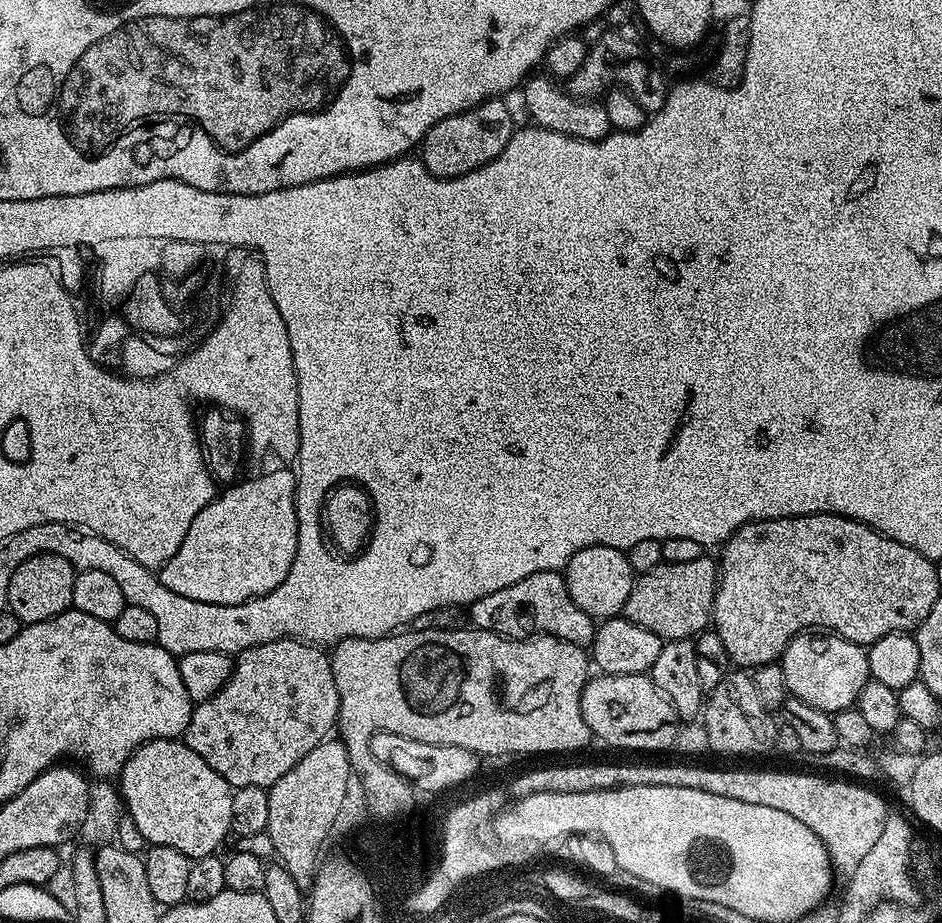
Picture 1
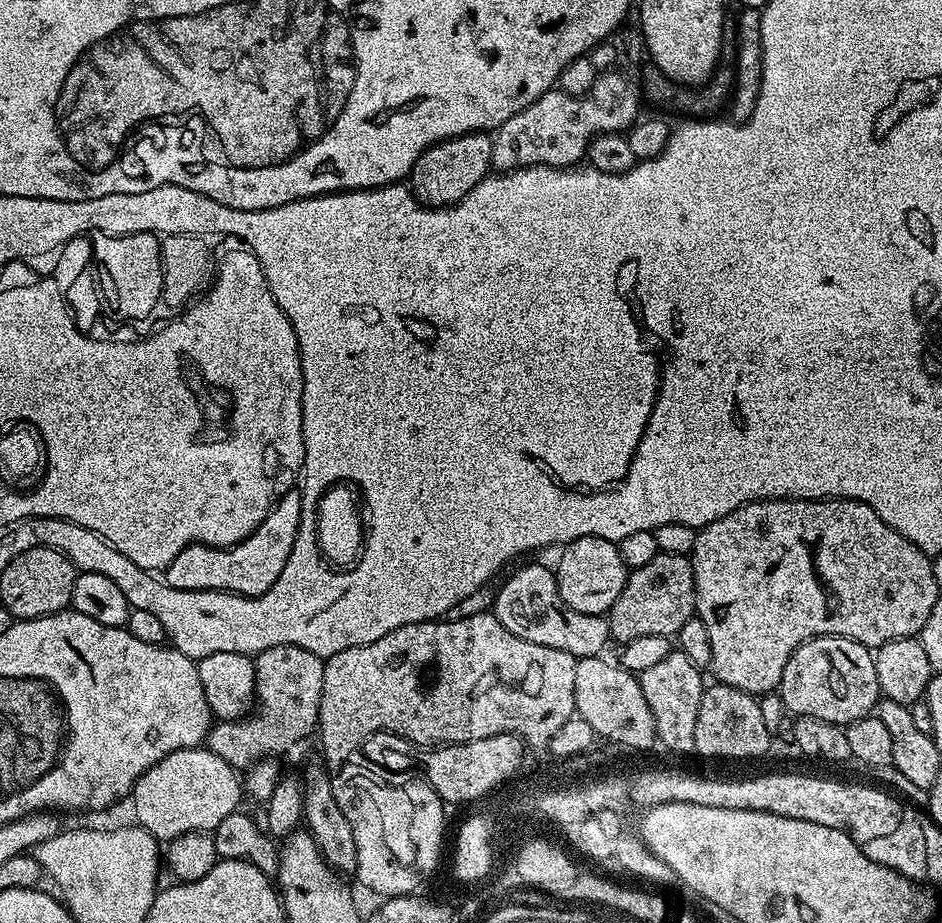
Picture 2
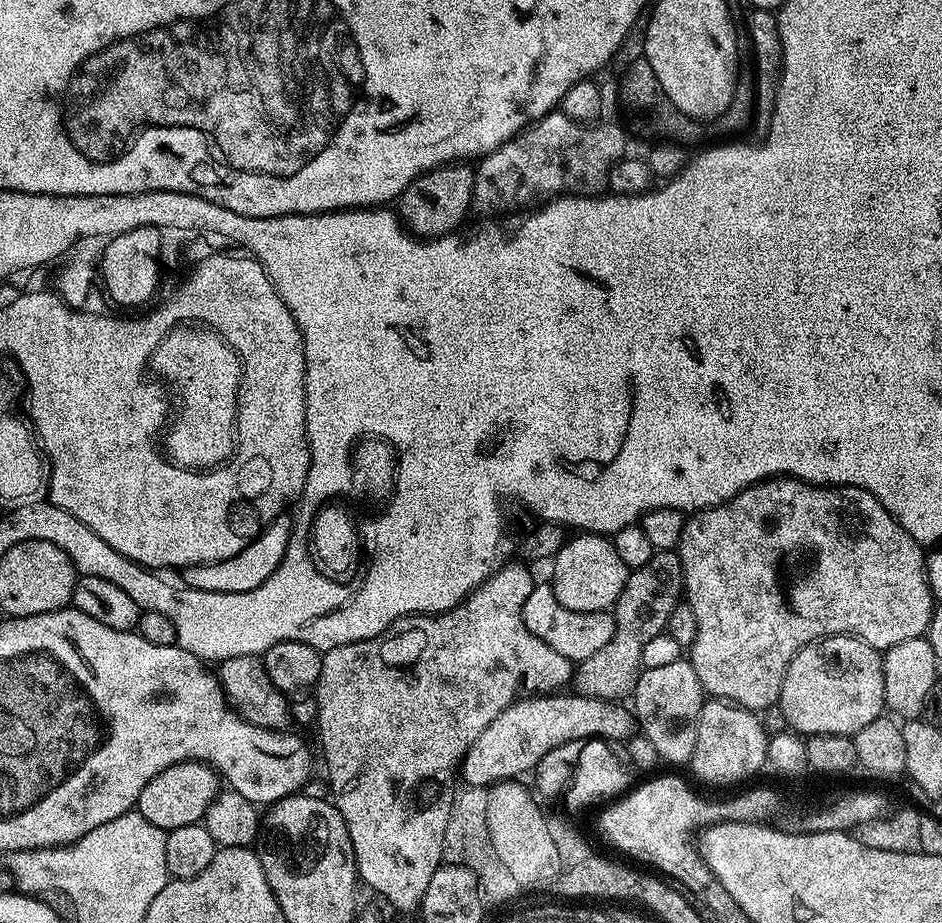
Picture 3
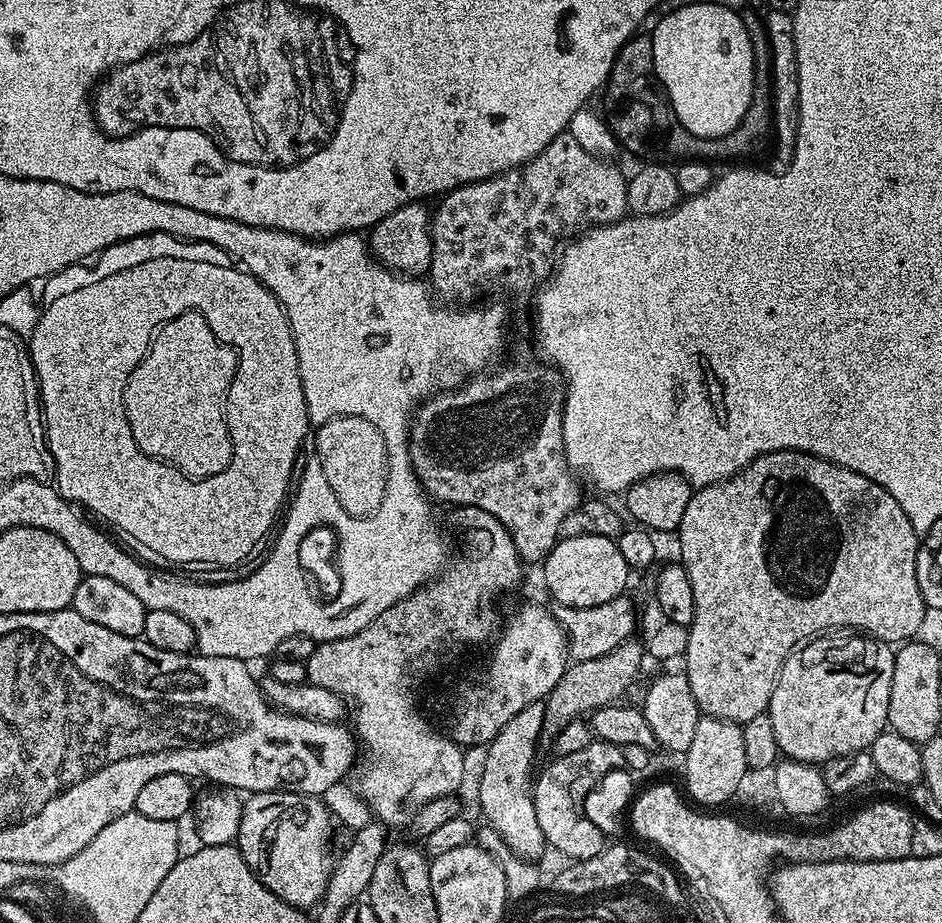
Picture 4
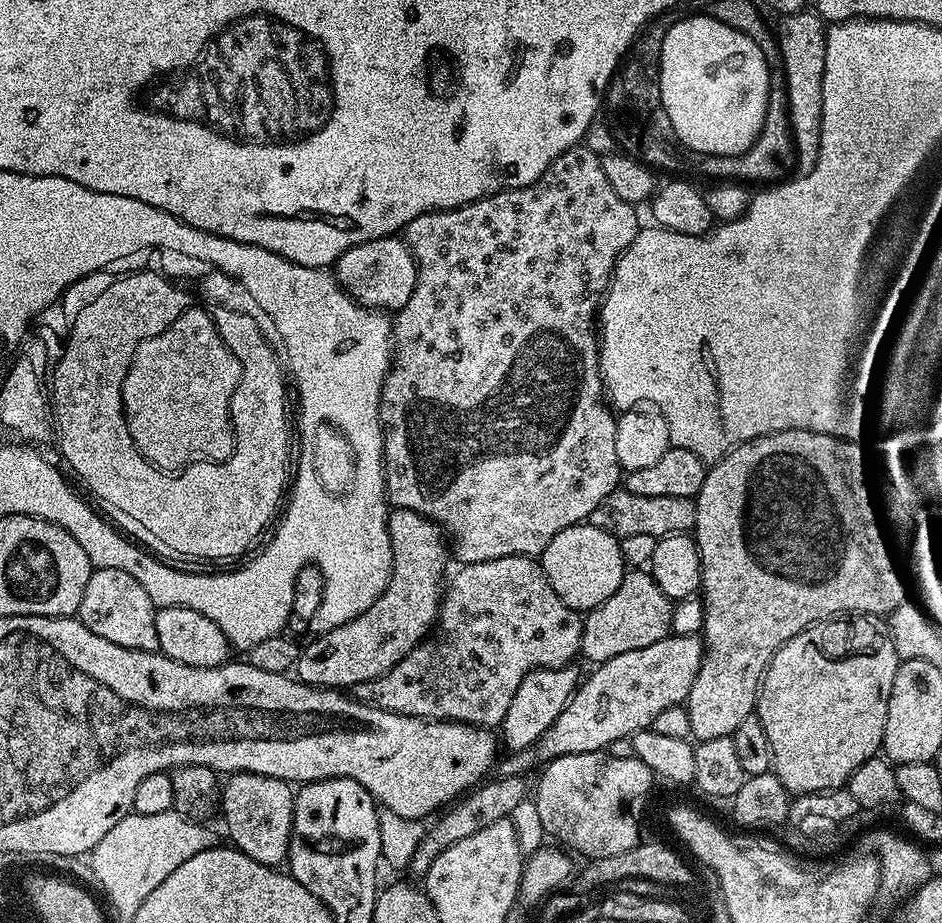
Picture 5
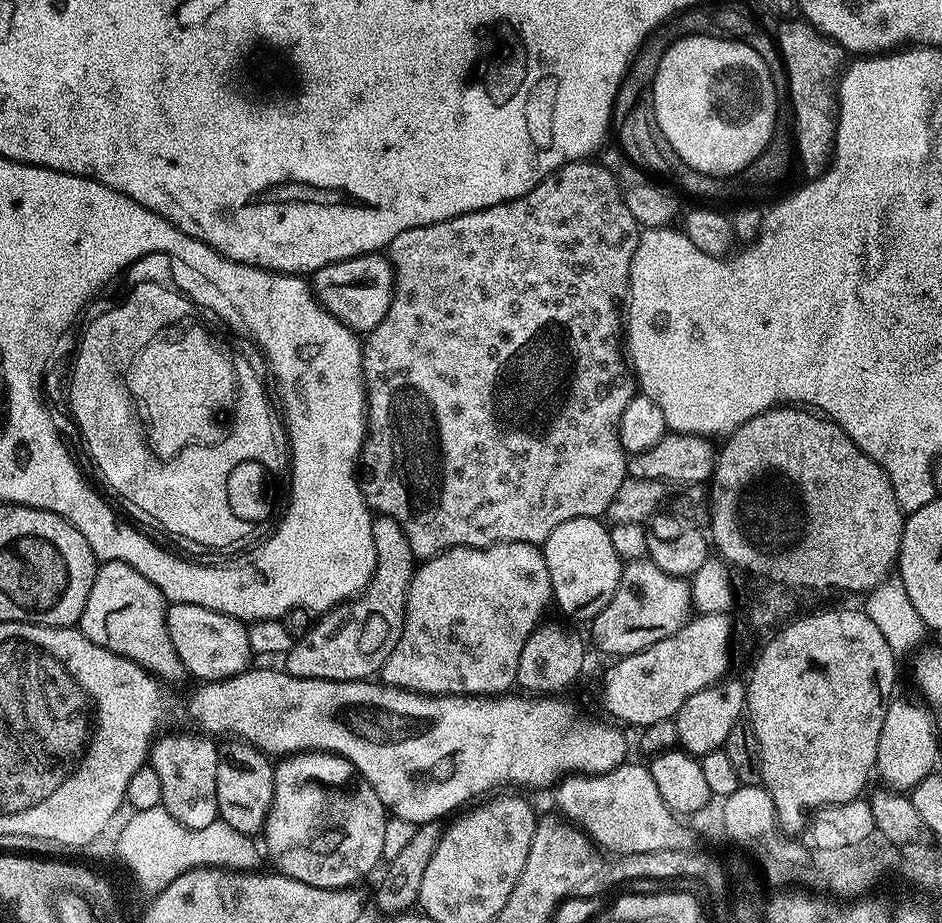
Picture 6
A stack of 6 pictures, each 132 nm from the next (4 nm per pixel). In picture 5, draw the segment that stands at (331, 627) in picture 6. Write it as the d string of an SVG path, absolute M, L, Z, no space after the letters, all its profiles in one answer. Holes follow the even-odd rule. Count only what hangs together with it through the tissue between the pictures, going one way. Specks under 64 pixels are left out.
M392 508L388 513L388 534L390 536L390 550L392 551L392 573L388 579L386 590L382 590L382 594L378 598L378 602L374 602L374 606L370 606L370 610L366 610L362 614L358 614L358 618L354 618L350 622L346 622L342 626L338 626L329 632L321 632L308 645L304 644L299 660L294 667L295 679L299 680L301 684L310 684L322 688L335 688L337 690L347 689L349 686L357 684L358 682L366 682L373 680L379 676L383 676L385 672L389 672L395 664L397 664L402 657L410 654L410 650L415 648L421 640L425 639L431 633L435 623L436 617L440 614L440 597L442 595L442 585L446 580L446 571L444 572L444 563L450 560L450 552L446 547L445 537L442 535L441 529L432 521L427 520L424 516L414 514L414 510L406 510L405 508Z

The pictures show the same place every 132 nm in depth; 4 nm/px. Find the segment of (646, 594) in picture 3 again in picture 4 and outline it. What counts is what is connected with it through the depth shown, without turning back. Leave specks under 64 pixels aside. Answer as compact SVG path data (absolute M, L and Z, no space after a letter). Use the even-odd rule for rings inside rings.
M633 638L614 646L610 654L602 654L602 658L590 658L569 663L562 678L558 678L558 686L548 695L544 705L544 729L540 735L540 744L552 744L560 736L560 731L567 724L575 722L579 716L587 717L599 708L625 699L624 695L632 688L632 683L640 676L640 667L646 661L646 648L639 639Z

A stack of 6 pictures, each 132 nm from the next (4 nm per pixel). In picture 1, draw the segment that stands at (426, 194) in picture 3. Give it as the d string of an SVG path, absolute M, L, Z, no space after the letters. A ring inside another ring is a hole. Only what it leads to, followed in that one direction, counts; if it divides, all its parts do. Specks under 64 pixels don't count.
M500 98L483 100L478 106L450 118L442 118L442 122L435 124L422 141L422 159L426 170L445 180L470 174L498 158L502 150L506 150L506 142L510 142L514 131L512 112L504 102Z

